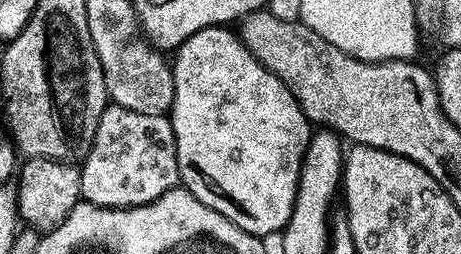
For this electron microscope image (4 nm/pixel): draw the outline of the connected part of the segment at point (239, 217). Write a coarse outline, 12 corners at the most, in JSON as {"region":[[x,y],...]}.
{"region":[[224,25],[173,54],[182,189],[278,235],[313,133]]}

